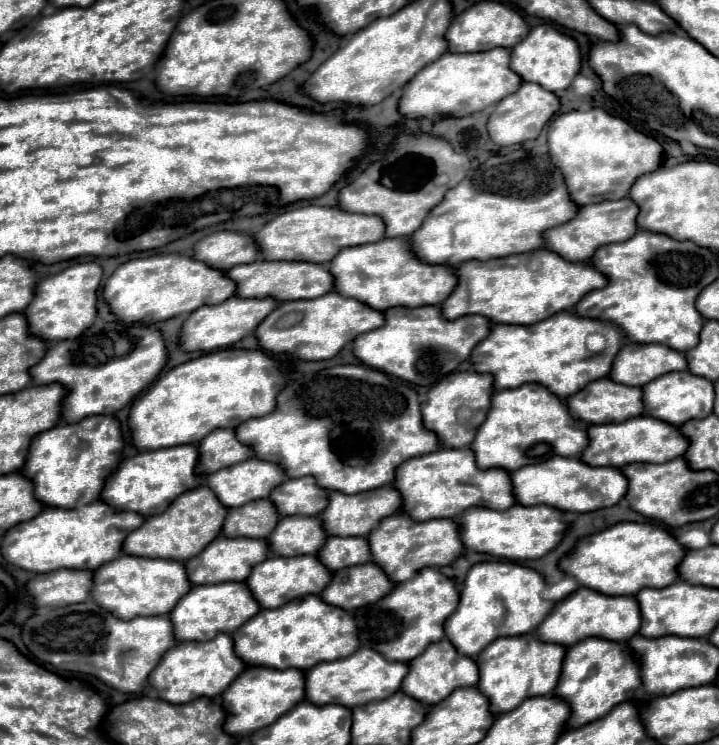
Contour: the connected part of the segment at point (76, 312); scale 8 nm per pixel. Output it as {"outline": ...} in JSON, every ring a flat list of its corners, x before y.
{"outline":[[76,263,64,269,58,275,46,277,38,283,34,301,26,309,30,333,44,341,60,341,60,339,76,339,80,331,92,327,98,317,98,289,102,281,102,267,98,263]]}

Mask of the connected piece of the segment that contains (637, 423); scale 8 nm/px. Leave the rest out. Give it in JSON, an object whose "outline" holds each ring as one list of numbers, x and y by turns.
{"outline":[[634,417,624,423,608,423,608,425,590,425,588,427,590,443,582,453,582,461,594,467,618,467,644,461,644,463,668,463,668,459,684,457,688,451,688,439,680,433,678,427,668,427,668,423,660,423,660,419,652,417]]}

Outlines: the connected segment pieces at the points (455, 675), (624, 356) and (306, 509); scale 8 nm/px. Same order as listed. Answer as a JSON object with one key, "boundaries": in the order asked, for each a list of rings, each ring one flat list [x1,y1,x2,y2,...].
{"boundaries":[[[442,639,438,643,432,643,420,657,410,661,410,671,408,671,406,679,402,681,402,691,426,705,436,705,436,703,444,701,452,691,456,691,460,687,478,685,478,681,480,681,478,663,472,657,460,655,456,651,456,647,452,647,452,643,448,643,448,639]],[[628,343,616,355,610,379,630,387,642,387,656,379,656,375,666,375,668,371,684,371,688,361,684,353,660,345,660,343]],[[312,477,286,479,278,485,270,499,282,517,286,515,320,515,328,507,328,489,320,487]]]}

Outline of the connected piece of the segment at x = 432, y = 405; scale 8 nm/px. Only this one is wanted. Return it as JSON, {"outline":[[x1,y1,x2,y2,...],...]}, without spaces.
{"outline":[[456,371,444,377,428,391,428,401,422,405,424,427,434,431,442,445,450,447,466,447,472,443,472,435,476,435,476,427,484,423,494,393,492,375,480,375,476,371]]}

